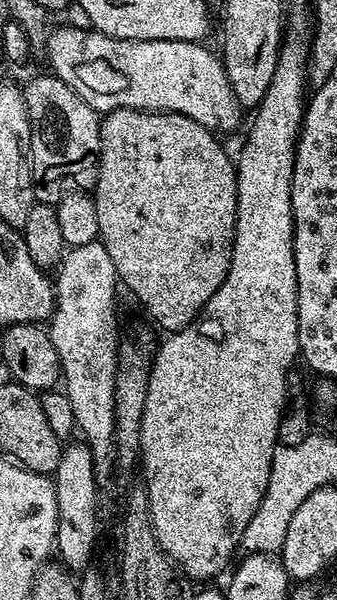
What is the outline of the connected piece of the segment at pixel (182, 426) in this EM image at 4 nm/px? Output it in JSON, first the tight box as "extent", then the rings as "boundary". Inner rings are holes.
{"extent":[140,28,310,583],"boundary":[[[289,28],[280,43],[278,63],[274,67],[274,79],[270,79],[270,87],[262,99],[262,103],[254,110],[256,118],[248,129],[248,138],[240,149],[240,158],[235,158],[236,167],[236,234],[232,244],[232,258],[226,279],[218,291],[205,303],[196,319],[185,329],[169,332],[164,342],[159,342],[152,359],[152,370],[148,376],[148,394],[146,407],[142,411],[142,431],[140,432],[140,452],[142,454],[142,469],[144,478],[142,484],[148,491],[150,503],[150,519],[154,527],[154,535],[158,539],[160,549],[177,566],[183,576],[193,582],[208,583],[211,577],[216,577],[224,568],[229,568],[228,560],[236,553],[236,545],[243,542],[246,523],[254,519],[254,511],[262,503],[266,495],[266,487],[270,479],[272,456],[278,444],[278,423],[284,414],[286,402],[284,396],[288,393],[288,368],[298,361],[300,344],[298,343],[298,275],[294,263],[292,250],[292,176],[294,175],[294,159],[296,158],[296,141],[300,137],[300,127],[304,124],[304,110],[306,108],[306,82],[308,79],[308,50],[310,37],[300,29]]]}

